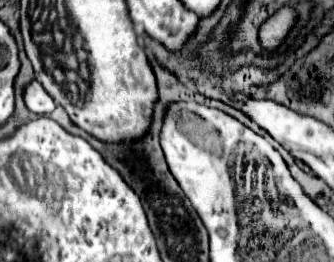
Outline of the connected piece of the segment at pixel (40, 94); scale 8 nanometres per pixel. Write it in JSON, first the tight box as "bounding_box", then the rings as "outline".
{"bounding_box":[24,81,56,115],"outline":[[[32,81],[26,87],[26,91],[24,91],[24,103],[36,115],[50,115],[56,109],[54,99],[46,93],[46,89],[38,81]]]}

